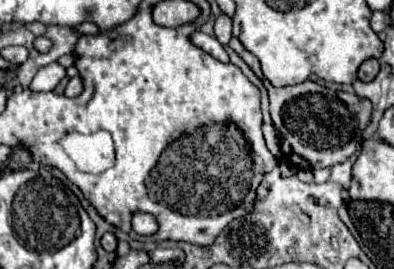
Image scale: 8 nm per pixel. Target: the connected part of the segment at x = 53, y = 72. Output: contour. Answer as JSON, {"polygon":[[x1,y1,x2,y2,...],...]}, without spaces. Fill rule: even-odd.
{"polygon":[[51,63,43,69,39,69,39,73,35,75,35,79,31,81,29,89,31,91,53,91,55,85,65,77,65,67,61,67,59,63]]}

